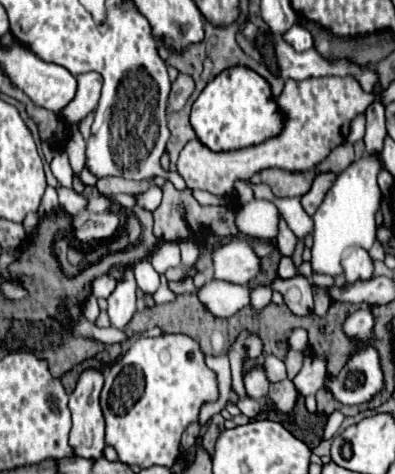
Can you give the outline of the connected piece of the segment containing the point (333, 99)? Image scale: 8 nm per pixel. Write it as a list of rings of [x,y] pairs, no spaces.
[[[350,76],[286,80],[280,96],[286,96],[282,102],[282,112],[286,114],[286,128],[282,130],[282,136],[232,152],[212,152],[200,140],[188,142],[178,158],[178,172],[186,180],[186,186],[224,196],[230,194],[236,180],[246,180],[264,168],[282,168],[292,172],[310,170],[318,166],[330,154],[330,150],[346,142],[344,138],[348,136],[350,120],[366,112],[366,108],[376,100],[373,93],[364,92]]]

